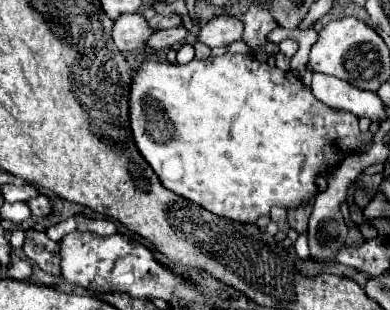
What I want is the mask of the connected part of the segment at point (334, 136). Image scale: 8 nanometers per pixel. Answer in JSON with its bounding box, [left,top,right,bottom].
[129,54,373,224]

